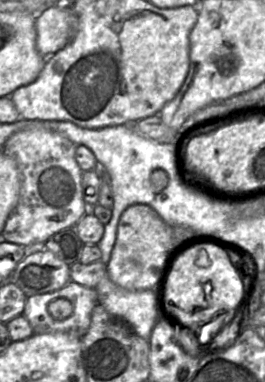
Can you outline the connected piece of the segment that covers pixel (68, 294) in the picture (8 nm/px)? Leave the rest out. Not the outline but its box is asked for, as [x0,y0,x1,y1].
[23,281,98,339]

